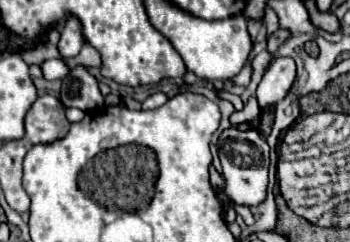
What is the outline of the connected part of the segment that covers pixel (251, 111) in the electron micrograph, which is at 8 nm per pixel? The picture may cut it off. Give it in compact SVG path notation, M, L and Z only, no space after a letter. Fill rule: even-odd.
M250 97L250 99L248 99L248 103L244 105L244 109L242 109L242 111L234 111L234 113L230 115L230 123L232 123L232 125L250 123L250 121L258 119L258 115L260 115L258 101L256 101L254 97Z

